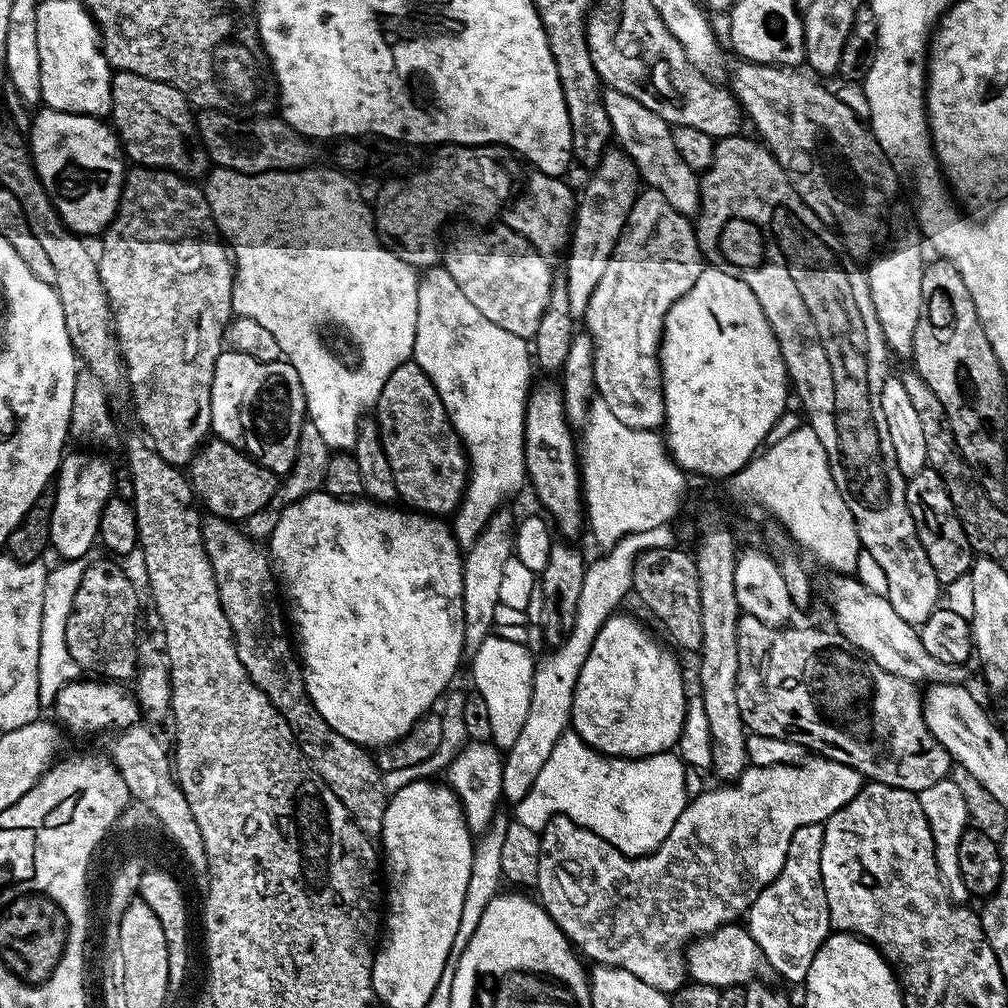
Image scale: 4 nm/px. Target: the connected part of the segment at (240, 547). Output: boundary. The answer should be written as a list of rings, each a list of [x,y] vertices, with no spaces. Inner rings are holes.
[[[209,515],[202,524],[204,549],[216,575],[222,610],[232,627],[232,635],[236,638],[238,658],[248,677],[288,719],[300,753],[328,783],[330,790],[334,790],[362,834],[369,838],[379,837],[389,801],[382,771],[369,749],[342,738],[342,734],[338,734],[338,730],[331,728],[326,718],[318,714],[304,685],[302,664],[294,655],[293,641],[291,644],[284,633],[286,616],[278,595],[278,580],[270,567],[269,553],[265,549],[263,552],[262,549],[255,548],[251,538],[236,528],[239,527],[233,521],[213,515]]]

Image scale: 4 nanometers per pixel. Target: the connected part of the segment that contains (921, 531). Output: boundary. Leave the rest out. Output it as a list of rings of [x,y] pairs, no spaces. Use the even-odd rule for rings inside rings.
[[[925,466],[918,470],[918,474],[907,477],[906,502],[910,506],[918,538],[926,550],[926,558],[930,558],[930,566],[934,566],[934,574],[938,574],[941,585],[947,586],[956,578],[971,573],[974,553],[966,538],[966,530],[962,530],[962,522],[958,522],[958,514],[950,502],[946,482],[942,482],[940,475]]]

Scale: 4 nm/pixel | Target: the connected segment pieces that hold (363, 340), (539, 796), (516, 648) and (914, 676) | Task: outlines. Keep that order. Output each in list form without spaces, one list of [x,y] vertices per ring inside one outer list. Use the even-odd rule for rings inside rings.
[[[309,166],[299,170],[285,170],[282,172],[259,172],[251,176],[245,172],[235,172],[229,168],[213,167],[207,173],[206,195],[208,205],[212,211],[212,217],[216,219],[216,227],[220,229],[221,237],[229,245],[230,252],[234,257],[234,279],[232,281],[232,310],[233,313],[242,318],[254,318],[254,322],[266,326],[270,334],[274,334],[274,339],[278,341],[281,357],[287,359],[289,364],[298,370],[298,382],[302,382],[304,391],[304,407],[307,419],[318,429],[318,434],[322,434],[322,442],[326,442],[329,450],[352,450],[356,446],[356,435],[362,423],[360,411],[363,408],[371,409],[375,405],[376,399],[382,396],[382,386],[386,386],[386,378],[398,370],[398,366],[409,363],[412,360],[414,350],[414,334],[418,326],[418,286],[420,276],[417,269],[405,262],[403,255],[397,254],[391,247],[382,243],[374,223],[374,212],[364,201],[362,193],[356,189],[357,182],[351,175],[341,171],[328,168],[316,168]],[[324,327],[341,328],[348,335],[350,343],[356,347],[356,352],[360,355],[360,368],[347,368],[334,353],[328,349],[328,344],[324,341]]]
[[[696,690],[688,692],[688,705],[678,745],[681,758],[692,767],[685,774],[684,764],[675,756],[677,754],[675,751],[641,756],[639,760],[629,760],[623,756],[604,756],[589,746],[577,732],[566,731],[562,734],[562,738],[558,738],[558,742],[554,742],[554,751],[550,753],[546,766],[542,766],[538,778],[534,778],[534,786],[530,786],[530,794],[526,794],[522,802],[515,804],[514,820],[541,833],[550,822],[550,818],[565,816],[578,826],[589,828],[591,832],[598,834],[598,838],[610,842],[610,846],[614,846],[622,854],[646,856],[666,839],[670,830],[674,830],[674,822],[678,822],[689,799],[700,796],[705,791],[706,783],[704,784],[699,772],[694,768],[711,769],[713,747],[704,698]]]
[[[489,634],[478,646],[478,650],[471,653],[472,660],[472,680],[475,691],[482,694],[482,699],[486,701],[486,707],[490,709],[490,730],[492,731],[491,741],[501,750],[507,750],[518,742],[518,733],[522,731],[522,726],[526,726],[526,714],[530,711],[530,694],[532,693],[532,674],[534,671],[534,659],[527,652],[528,649],[523,643],[518,641],[507,641],[506,638]]]
[[[836,574],[832,580],[832,612],[836,615],[835,627],[840,631],[851,644],[858,650],[862,650],[871,660],[878,662],[881,673],[889,672],[898,678],[906,678],[913,682],[931,682],[934,684],[946,684],[949,682],[960,682],[965,678],[965,669],[958,664],[947,664],[938,658],[934,658],[922,646],[920,633],[913,625],[906,622],[906,618],[898,618],[898,613],[894,611],[894,606],[890,606],[887,596],[874,594],[862,586],[862,582],[852,574]]]

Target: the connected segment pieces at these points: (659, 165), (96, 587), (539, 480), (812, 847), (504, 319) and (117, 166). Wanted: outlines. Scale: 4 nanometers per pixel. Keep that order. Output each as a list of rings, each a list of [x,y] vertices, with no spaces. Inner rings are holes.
[[[605,87],[604,105],[606,114],[610,114],[615,143],[636,163],[641,181],[647,187],[658,189],[676,212],[691,217],[700,206],[700,181],[697,173],[682,162],[682,154],[678,154],[678,146],[674,146],[670,125],[658,118],[654,110],[646,110],[642,102],[634,102],[630,94],[622,94],[613,88]]]
[[[107,559],[96,560],[85,567],[82,582],[78,582],[78,590],[74,594],[70,618],[66,622],[66,646],[70,650],[70,658],[74,658],[74,662],[85,673],[112,682],[128,682],[135,677],[138,667],[136,611],[140,608],[140,600],[136,597],[136,588],[131,578],[116,565],[119,563],[115,559]]]
[[[535,383],[529,391],[524,415],[525,473],[543,506],[554,516],[552,520],[555,529],[558,532],[560,530],[568,540],[578,535],[581,528],[583,530],[586,520],[578,446],[574,444],[571,431],[573,429],[565,414],[561,387],[557,383]]]
[[[811,824],[794,830],[794,838],[790,838],[790,850],[778,878],[761,888],[746,913],[748,933],[754,942],[758,942],[767,967],[773,968],[778,975],[785,976],[796,986],[803,985],[810,962],[832,928],[826,890],[822,886],[823,841],[823,824]]]
[[[498,224],[482,240],[458,240],[454,246],[446,248],[442,264],[458,290],[490,322],[524,339],[535,337],[549,301],[554,273],[550,270],[549,259],[541,255],[528,239],[508,225]]]
[[[47,106],[40,110],[32,120],[30,151],[42,186],[73,232],[103,233],[116,215],[120,189],[124,186],[126,175],[126,160],[115,131],[103,119],[94,116],[55,112]]]

